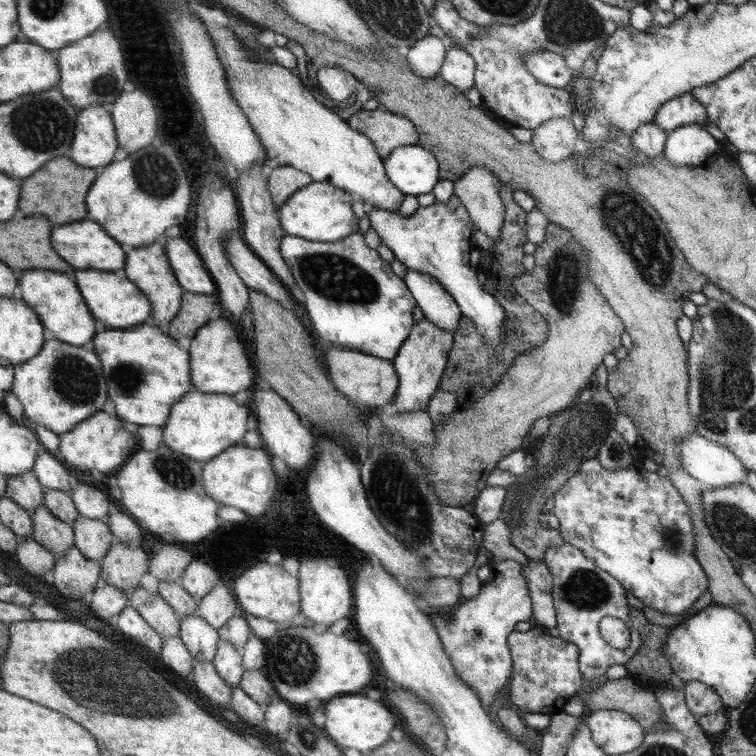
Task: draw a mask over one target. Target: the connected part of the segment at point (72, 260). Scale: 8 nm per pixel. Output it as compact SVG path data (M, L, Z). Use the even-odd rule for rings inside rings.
M91 218L68 225L54 225L52 245L58 251L60 258L64 258L74 269L122 273L124 265L126 265L126 250L120 246L119 242L116 242L115 238L108 235L106 228Z

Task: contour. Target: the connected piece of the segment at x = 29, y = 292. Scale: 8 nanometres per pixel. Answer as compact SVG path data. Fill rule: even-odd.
M25 270L18 279L18 294L28 306L34 307L44 327L56 340L74 346L84 346L93 340L96 332L96 318L91 313L76 282L66 273L54 270Z

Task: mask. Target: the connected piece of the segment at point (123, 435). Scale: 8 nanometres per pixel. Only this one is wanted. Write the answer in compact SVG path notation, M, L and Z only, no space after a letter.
M100 410L86 421L79 422L74 429L59 435L57 456L74 473L79 470L98 470L102 474L120 468L136 448L136 438L124 430L118 415L112 416Z

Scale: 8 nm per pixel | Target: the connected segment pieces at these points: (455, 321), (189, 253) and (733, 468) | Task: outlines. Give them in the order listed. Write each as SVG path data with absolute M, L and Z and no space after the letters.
M410 270L404 275L403 281L407 283L411 293L419 302L419 307L430 322L434 322L440 330L454 332L461 328L464 319L459 303L432 275L424 274L419 270Z
M170 238L165 246L176 278L184 291L205 295L216 293L215 279L211 277L199 251L194 250L190 242L184 238Z
M694 433L680 440L679 453L684 468L699 479L703 491L746 481L749 470L739 455L703 435Z

